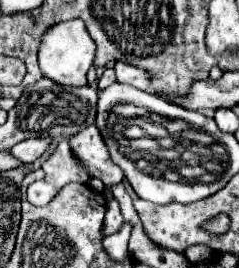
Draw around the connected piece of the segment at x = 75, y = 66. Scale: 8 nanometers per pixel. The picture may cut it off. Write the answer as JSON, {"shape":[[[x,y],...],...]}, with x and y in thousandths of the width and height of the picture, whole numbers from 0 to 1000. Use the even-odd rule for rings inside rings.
{"shape":[[[293,75],[293,82],[251,82],[218,97],[184,134],[176,134],[176,172],[159,194],[159,231],[184,291],[209,291],[218,306],[251,321],[360,321],[360,269],[393,231],[402,172],[393,149],[377,142],[360,97],[343,75]]]}

